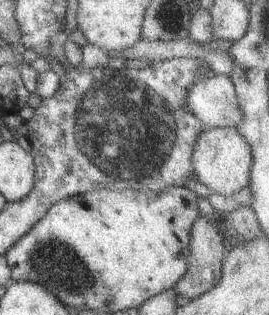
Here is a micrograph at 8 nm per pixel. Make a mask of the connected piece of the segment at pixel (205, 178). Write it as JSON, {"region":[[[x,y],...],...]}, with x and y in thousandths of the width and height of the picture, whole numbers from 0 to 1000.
{"region":[[[788,403],[743,419],[717,457],[703,521],[710,521],[710,568],[755,584],[784,616],[866,622],[918,587],[933,483],[911,444],[881,432],[866,403]]]}

